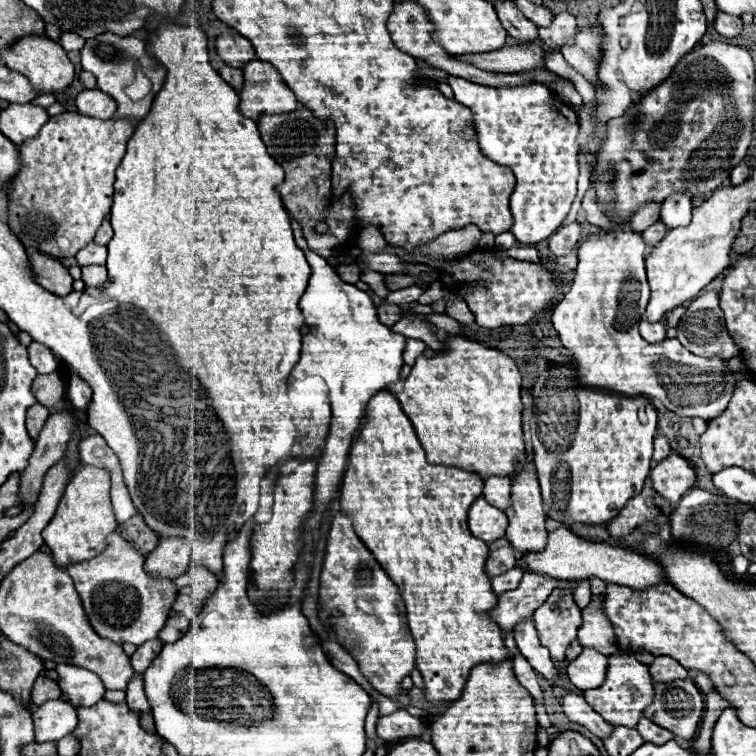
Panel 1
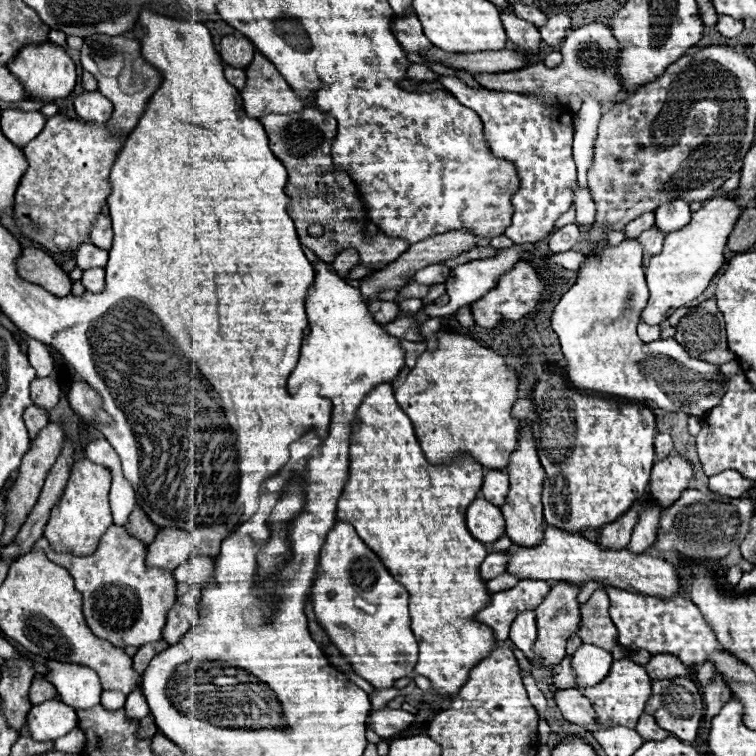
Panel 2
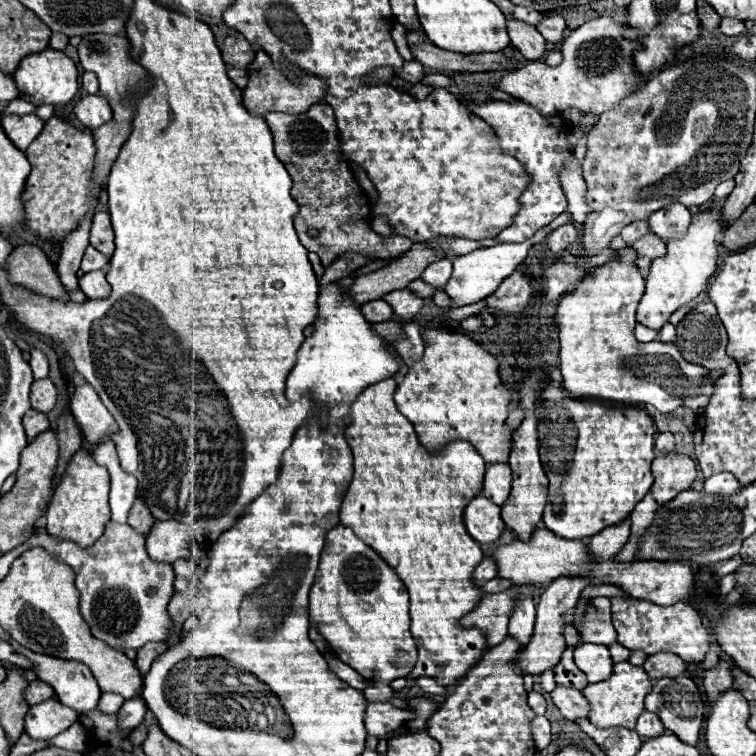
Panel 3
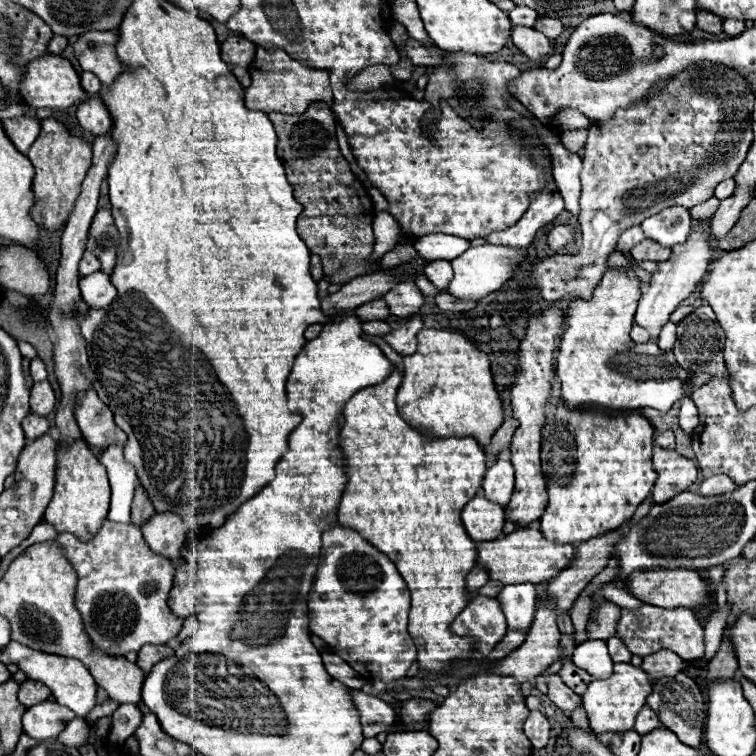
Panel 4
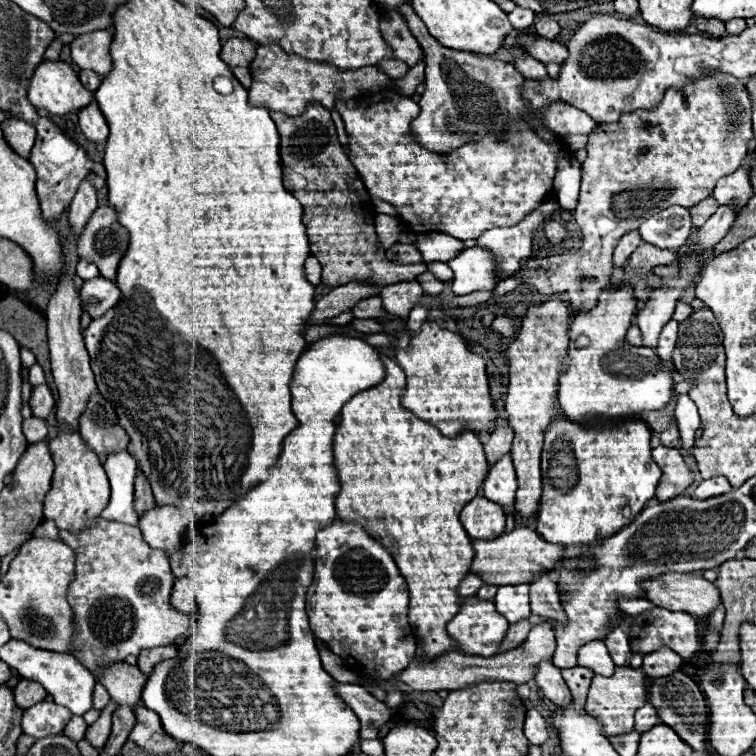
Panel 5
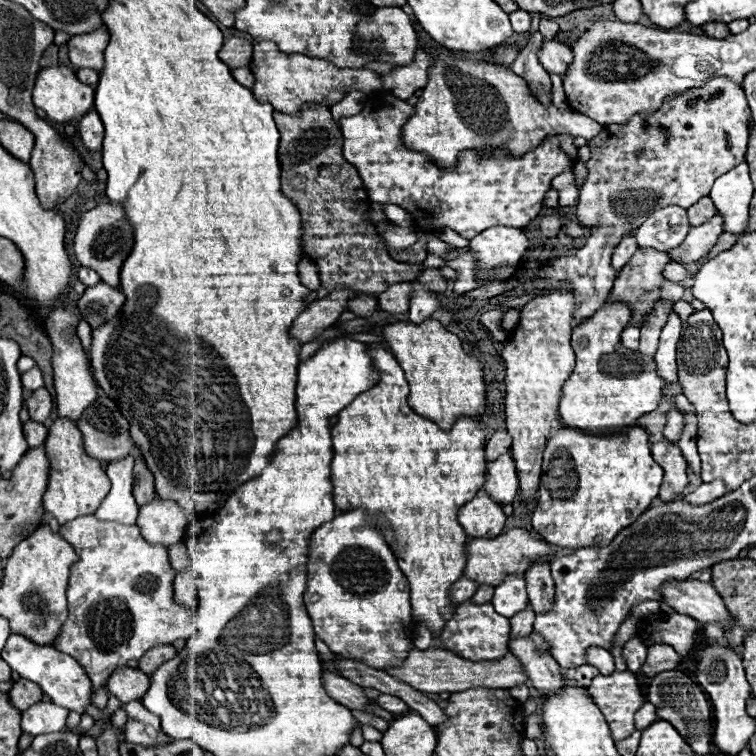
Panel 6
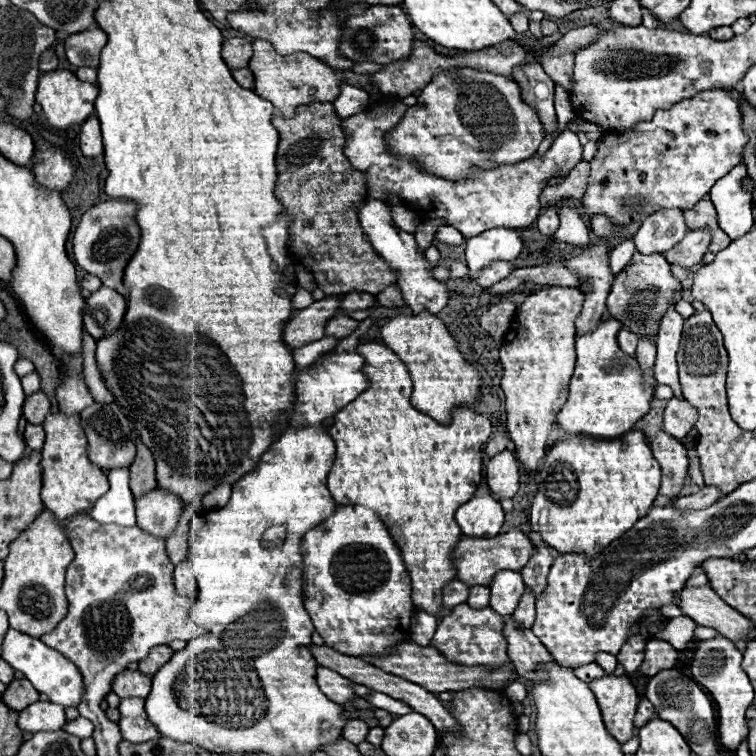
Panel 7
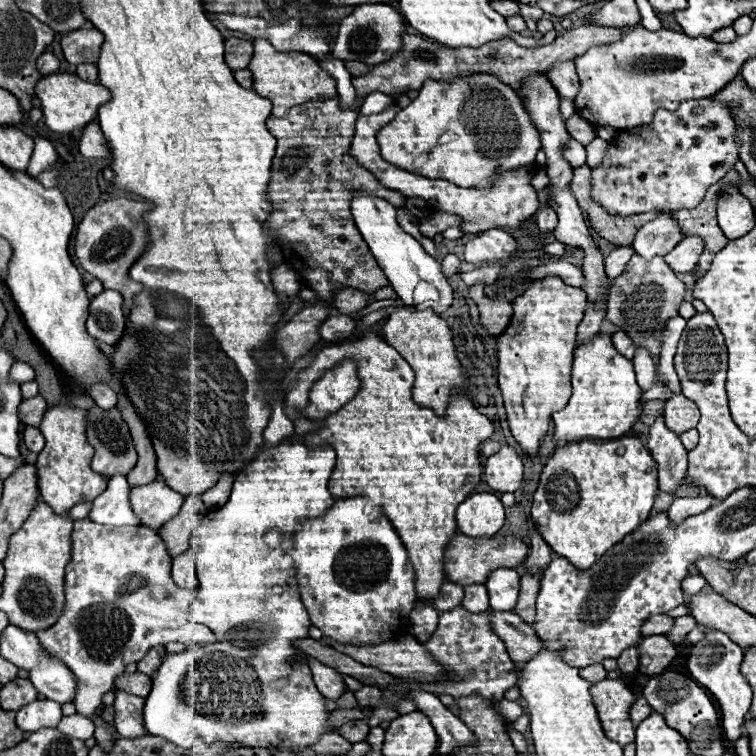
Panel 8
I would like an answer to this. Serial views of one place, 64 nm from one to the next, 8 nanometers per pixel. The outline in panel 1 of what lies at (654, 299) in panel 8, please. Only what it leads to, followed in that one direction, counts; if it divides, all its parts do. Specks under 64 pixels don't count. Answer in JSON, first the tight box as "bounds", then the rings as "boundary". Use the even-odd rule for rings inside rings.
{"bounds":[642,222,666,250],"boundary":[[[654,222],[650,228],[646,228],[642,232],[642,238],[644,238],[648,250],[652,250],[654,246],[658,246],[658,242],[664,238],[664,234],[666,234],[666,226],[662,222]]]}

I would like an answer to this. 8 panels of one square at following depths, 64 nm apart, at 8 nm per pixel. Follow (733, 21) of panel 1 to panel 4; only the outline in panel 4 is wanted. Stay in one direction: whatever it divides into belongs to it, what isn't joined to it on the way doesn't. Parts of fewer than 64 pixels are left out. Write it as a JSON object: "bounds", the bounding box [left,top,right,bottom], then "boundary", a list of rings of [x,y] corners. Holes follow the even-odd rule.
{"bounds":[724,18,746,36],"boundary":[[[732,18],[724,20],[724,32],[726,32],[728,36],[738,36],[738,34],[742,34],[744,30],[746,30],[744,20],[732,20]]]}

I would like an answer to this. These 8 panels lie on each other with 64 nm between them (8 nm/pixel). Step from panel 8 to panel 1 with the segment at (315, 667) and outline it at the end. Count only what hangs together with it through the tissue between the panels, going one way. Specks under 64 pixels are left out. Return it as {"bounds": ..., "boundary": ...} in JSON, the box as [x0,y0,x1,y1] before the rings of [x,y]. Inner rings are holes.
{"bounds":[376,710,428,744],"boundary":[[[398,710],[388,716],[380,716],[376,722],[376,732],[388,744],[396,744],[406,738],[418,738],[424,732],[428,734],[428,728],[424,728],[424,722],[420,718],[408,714],[406,710]]]}

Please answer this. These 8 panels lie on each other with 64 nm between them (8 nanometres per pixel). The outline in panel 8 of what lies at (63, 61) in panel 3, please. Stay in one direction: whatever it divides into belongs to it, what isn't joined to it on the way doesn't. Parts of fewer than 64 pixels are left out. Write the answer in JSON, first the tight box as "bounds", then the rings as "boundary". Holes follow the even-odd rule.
{"bounds":[34,74,110,134],"boundary":[[[52,74],[42,78],[34,94],[42,100],[42,112],[44,112],[44,122],[52,132],[58,134],[70,134],[74,130],[84,130],[92,120],[98,118],[98,108],[106,102],[110,102],[110,90],[106,90],[100,84],[92,82],[82,82],[74,74]]]}

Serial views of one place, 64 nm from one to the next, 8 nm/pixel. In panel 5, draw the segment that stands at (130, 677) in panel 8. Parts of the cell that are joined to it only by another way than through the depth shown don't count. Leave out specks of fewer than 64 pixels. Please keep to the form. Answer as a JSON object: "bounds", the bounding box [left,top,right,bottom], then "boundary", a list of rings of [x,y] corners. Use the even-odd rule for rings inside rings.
{"bounds":[100,662,148,706],"boundary":[[[118,662],[102,670],[100,684],[106,686],[110,698],[116,700],[120,706],[134,706],[136,702],[140,702],[146,680],[148,676],[142,674],[138,666]]]}

